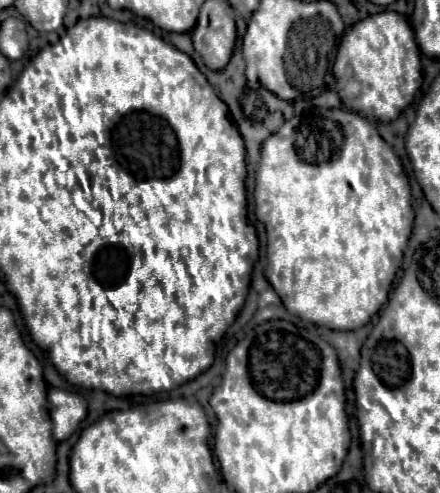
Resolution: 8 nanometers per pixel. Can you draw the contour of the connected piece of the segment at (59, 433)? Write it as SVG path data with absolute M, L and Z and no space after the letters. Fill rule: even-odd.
M52 387L48 391L48 403L54 423L54 439L64 441L78 429L80 421L86 417L86 401L76 393Z

